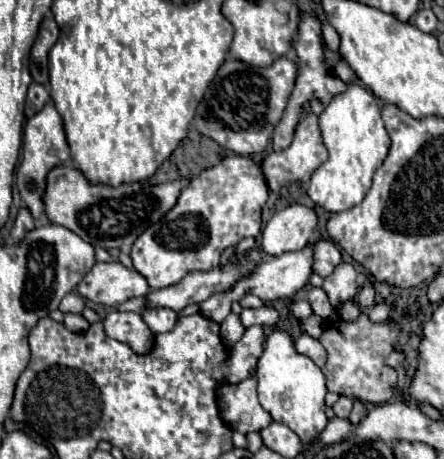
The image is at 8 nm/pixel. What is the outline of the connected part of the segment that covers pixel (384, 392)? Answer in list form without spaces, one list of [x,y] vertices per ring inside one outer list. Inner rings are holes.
[[[361,313],[353,321],[329,321],[329,327],[319,337],[319,343],[327,351],[327,361],[323,365],[323,375],[327,379],[327,389],[331,393],[343,395],[333,405],[333,411],[339,419],[347,419],[353,407],[351,399],[359,399],[363,403],[379,405],[387,403],[393,397],[393,391],[397,387],[397,369],[389,367],[385,359],[395,349],[399,341],[399,325],[389,319],[383,323],[373,323],[367,313]]]

